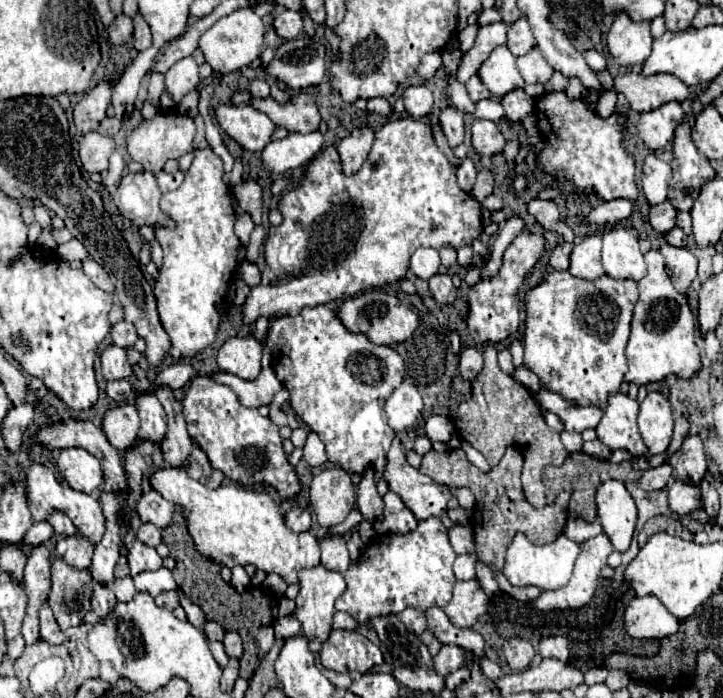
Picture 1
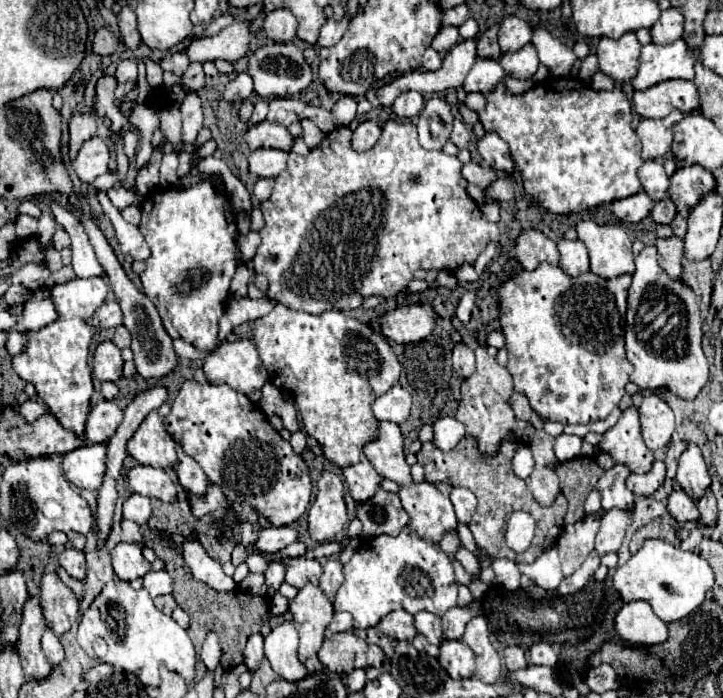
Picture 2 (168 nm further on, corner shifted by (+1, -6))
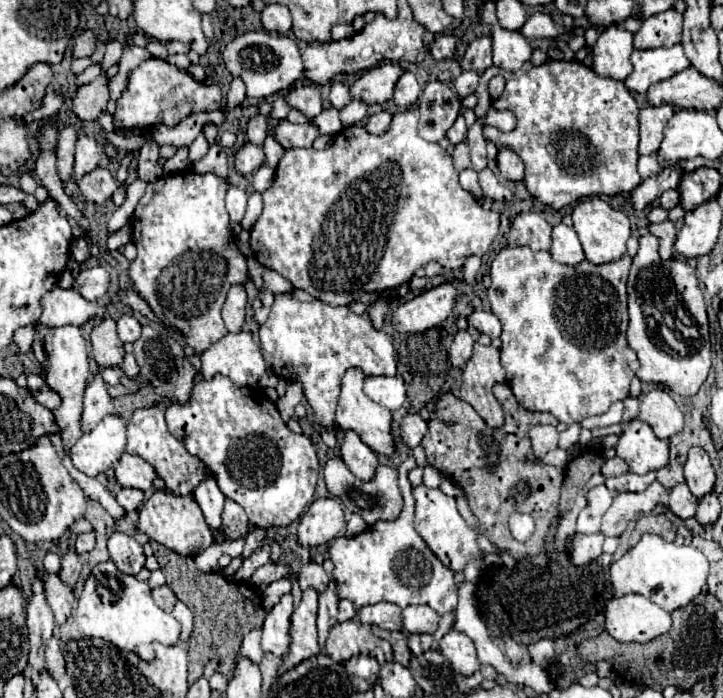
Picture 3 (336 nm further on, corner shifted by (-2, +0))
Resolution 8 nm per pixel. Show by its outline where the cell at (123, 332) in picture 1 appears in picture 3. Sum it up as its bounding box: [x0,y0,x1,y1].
[117,314,141,342]

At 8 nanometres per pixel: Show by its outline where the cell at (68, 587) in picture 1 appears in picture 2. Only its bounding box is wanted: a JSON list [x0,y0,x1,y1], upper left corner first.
[42,572,80,636]

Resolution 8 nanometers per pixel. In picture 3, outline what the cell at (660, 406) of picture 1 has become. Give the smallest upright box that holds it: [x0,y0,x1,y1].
[639,390,683,438]

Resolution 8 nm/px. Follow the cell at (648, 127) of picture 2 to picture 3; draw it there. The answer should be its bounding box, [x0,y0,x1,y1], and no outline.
[639,104,675,154]

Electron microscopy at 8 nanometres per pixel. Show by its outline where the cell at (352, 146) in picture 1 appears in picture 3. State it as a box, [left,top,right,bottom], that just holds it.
[365,110,391,134]

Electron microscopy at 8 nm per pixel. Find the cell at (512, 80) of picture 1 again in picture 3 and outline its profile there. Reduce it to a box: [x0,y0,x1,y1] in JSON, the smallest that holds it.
[455,72,479,98]

